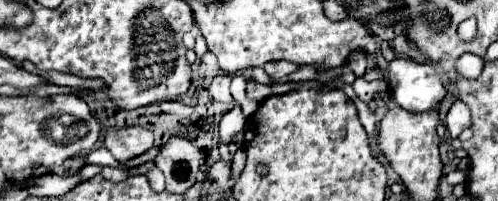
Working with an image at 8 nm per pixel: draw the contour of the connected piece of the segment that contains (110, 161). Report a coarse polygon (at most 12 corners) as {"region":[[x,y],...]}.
{"region":[[105,147],[92,150],[86,162],[102,167],[122,168]]}

